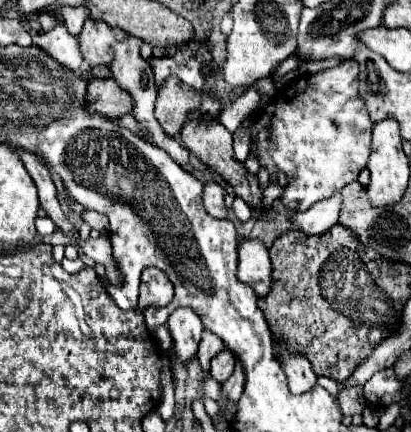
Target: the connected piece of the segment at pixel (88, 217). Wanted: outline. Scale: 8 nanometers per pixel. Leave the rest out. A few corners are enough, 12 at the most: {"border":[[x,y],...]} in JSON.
{"border":[[84,211],[82,221],[106,231],[108,219],[98,211]]}

